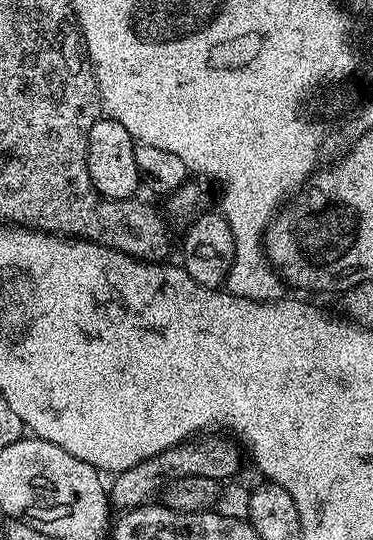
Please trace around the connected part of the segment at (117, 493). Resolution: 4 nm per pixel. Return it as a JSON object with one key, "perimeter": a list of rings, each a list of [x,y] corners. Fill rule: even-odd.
{"perimeter":[[[188,440],[179,446],[170,446],[165,452],[151,456],[149,460],[141,460],[141,464],[133,464],[133,468],[114,475],[112,482],[115,483],[110,483],[109,486],[109,501],[112,507],[116,511],[126,512],[136,510],[138,506],[146,506],[162,495],[163,487],[167,483],[185,476],[209,476],[226,480],[238,472],[240,454],[238,449],[215,450],[213,443],[199,441],[203,440]]]}

